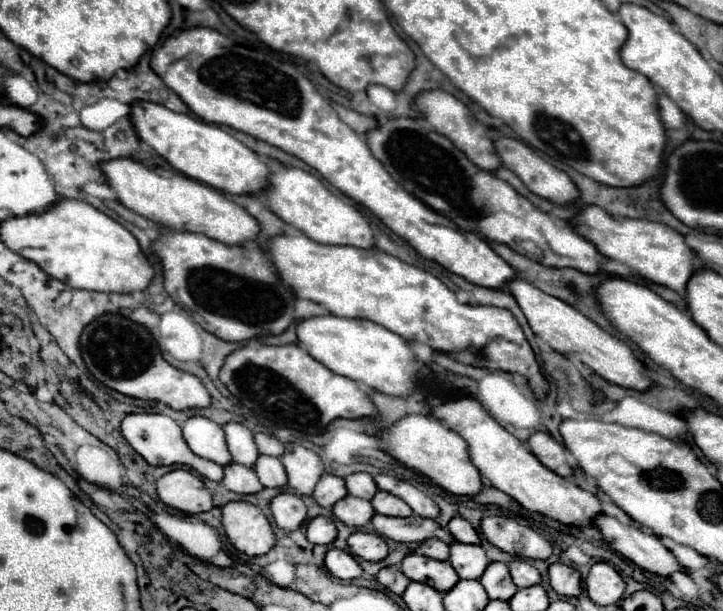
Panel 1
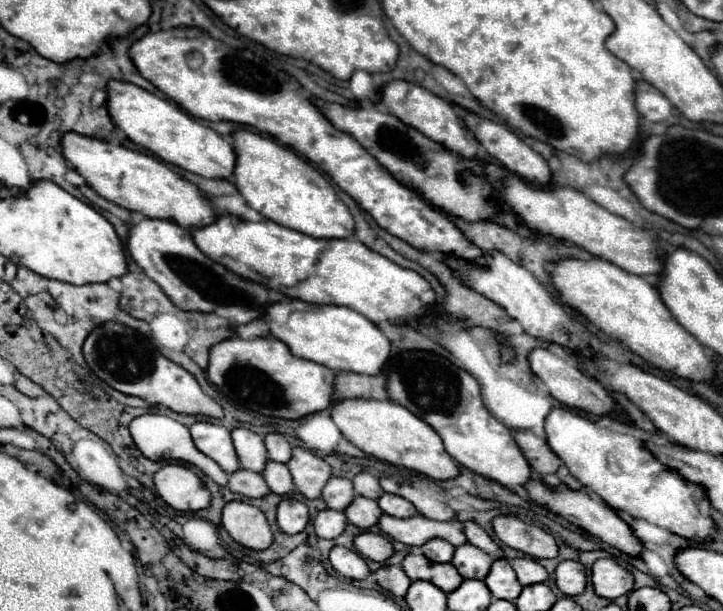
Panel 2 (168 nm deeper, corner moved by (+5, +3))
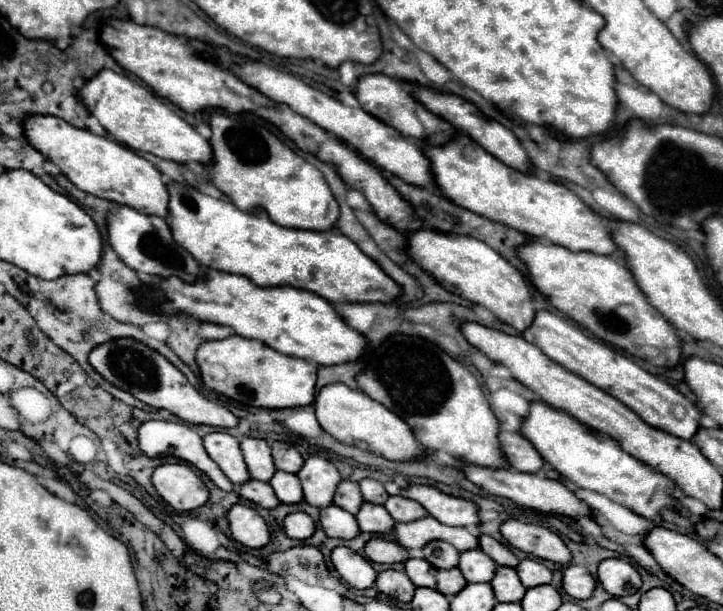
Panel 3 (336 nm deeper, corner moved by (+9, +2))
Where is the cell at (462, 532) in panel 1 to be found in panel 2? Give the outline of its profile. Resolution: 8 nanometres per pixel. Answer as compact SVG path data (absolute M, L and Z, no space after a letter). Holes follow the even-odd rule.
M467 521L465 523L465 535L467 535L467 541L471 543L471 545L475 545L475 547L479 547L479 549L483 549L485 553L491 553L491 555L495 555L495 557L503 557L503 551L501 551L501 547L489 537L489 533L485 531L485 529L481 529L477 523L471 523L471 521Z

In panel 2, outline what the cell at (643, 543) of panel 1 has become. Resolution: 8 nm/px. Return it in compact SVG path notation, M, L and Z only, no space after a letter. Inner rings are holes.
M535 477L529 479L523 487L525 487L525 491L529 493L531 501L549 507L555 515L567 519L569 523L573 523L573 525L585 529L587 533L591 533L591 535L595 535L595 537L599 537L599 539L603 539L605 543L617 547L619 551L623 551L623 553L627 553L627 555L639 555L641 543L639 543L639 539L633 535L631 527L617 515L615 509L611 509L609 505L605 505L605 503L601 503L601 501L591 499L583 489L581 489L581 491L573 491L573 489L569 489L569 487L553 487L553 485L547 485L547 483L545 483L543 479L539 479L539 477L537 477L537 479L535 479Z

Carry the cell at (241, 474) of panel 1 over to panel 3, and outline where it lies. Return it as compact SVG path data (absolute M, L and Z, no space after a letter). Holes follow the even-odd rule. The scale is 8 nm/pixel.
M247 480L245 484L239 486L239 494L245 498L245 500L251 500L263 508L275 508L279 504L273 488L267 484L267 482L261 482L261 480Z

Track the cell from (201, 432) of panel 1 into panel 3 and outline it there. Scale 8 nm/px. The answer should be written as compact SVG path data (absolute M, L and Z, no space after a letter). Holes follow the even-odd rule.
M211 432L203 436L203 446L205 452L219 464L223 474L233 482L233 484L243 484L249 480L249 470L245 468L243 454L239 448L239 442L235 436L227 432Z

